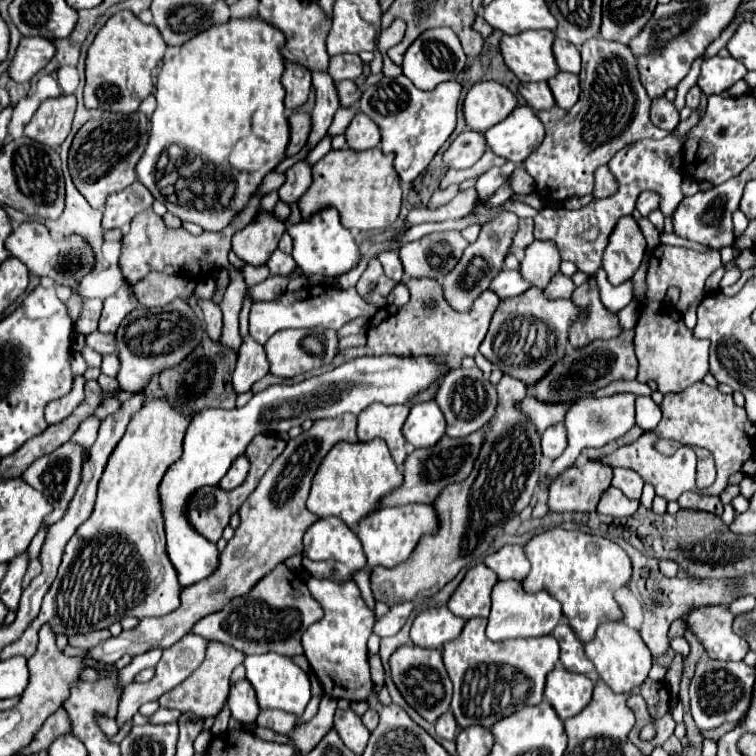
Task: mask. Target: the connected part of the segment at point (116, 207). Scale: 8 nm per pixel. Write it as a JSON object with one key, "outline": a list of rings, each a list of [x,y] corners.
{"outline":[[[135,182],[127,186],[125,190],[115,192],[113,196],[107,198],[105,212],[103,212],[103,228],[105,230],[111,230],[111,228],[127,230],[133,216],[151,208],[151,204],[153,204],[151,192],[141,182]]]}

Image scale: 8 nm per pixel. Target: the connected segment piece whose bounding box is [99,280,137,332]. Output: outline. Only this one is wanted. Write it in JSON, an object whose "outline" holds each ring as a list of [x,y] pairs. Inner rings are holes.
{"outline":[[[125,280],[125,284],[113,296],[105,298],[103,314],[101,314],[101,320],[99,320],[101,332],[115,332],[119,328],[119,324],[123,322],[123,318],[137,306],[137,300],[133,298],[131,288],[133,286]]]}

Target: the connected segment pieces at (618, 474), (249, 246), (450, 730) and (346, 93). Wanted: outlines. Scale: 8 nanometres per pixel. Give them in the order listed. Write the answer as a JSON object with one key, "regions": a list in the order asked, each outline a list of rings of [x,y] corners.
{"regions":[[[[615,468],[613,470],[613,486],[619,488],[623,494],[629,498],[641,498],[641,488],[643,488],[643,478],[637,476],[637,472],[627,470],[627,468]]],[[[259,212],[251,224],[233,236],[233,252],[245,264],[263,266],[277,250],[283,232],[285,224],[275,220],[271,212]]],[[[445,712],[445,714],[439,716],[439,720],[435,722],[435,730],[437,730],[437,734],[439,734],[441,738],[453,740],[453,738],[457,736],[457,732],[459,732],[459,726],[457,726],[453,714],[451,714],[451,712]]],[[[335,82],[335,88],[337,88],[337,94],[339,94],[339,100],[341,100],[341,106],[349,106],[353,102],[359,100],[361,92],[357,90],[357,86],[353,82]]]]}

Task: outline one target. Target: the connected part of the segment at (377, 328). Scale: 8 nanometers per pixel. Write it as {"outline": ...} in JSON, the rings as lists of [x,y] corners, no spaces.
{"outline":[[[406,278],[404,284],[410,293],[410,300],[405,306],[383,306],[369,322],[367,330],[367,344],[359,348],[349,348],[337,354],[337,358],[327,366],[335,368],[347,360],[365,356],[365,348],[375,348],[375,354],[395,354],[395,356],[417,356],[417,354],[429,354],[429,356],[443,356],[443,360],[451,360],[451,368],[461,366],[463,356],[475,356],[485,334],[489,328],[489,322],[493,318],[493,312],[497,310],[497,304],[501,302],[499,296],[493,290],[483,292],[479,300],[475,300],[475,308],[467,314],[455,312],[447,308],[447,302],[443,300],[441,284],[433,278]]]}

